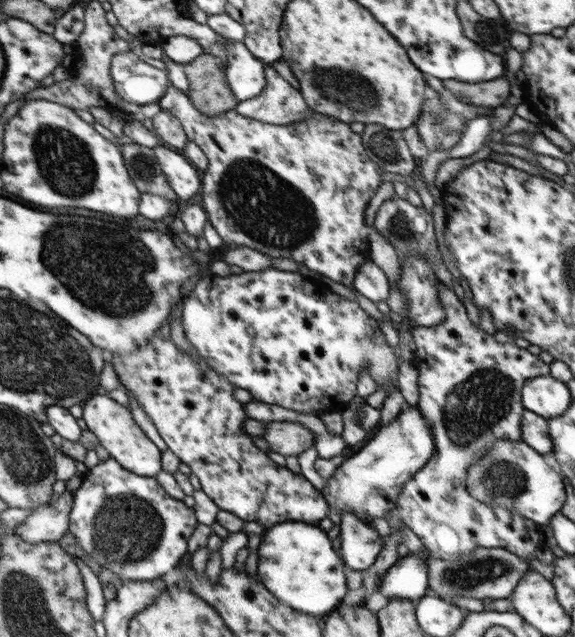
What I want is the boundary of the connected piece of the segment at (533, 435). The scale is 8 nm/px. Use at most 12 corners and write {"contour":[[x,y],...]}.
{"contour":[[524,410],[523,441],[538,453],[553,451],[548,420]]}

